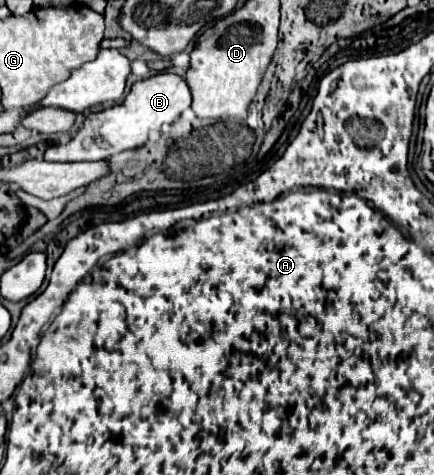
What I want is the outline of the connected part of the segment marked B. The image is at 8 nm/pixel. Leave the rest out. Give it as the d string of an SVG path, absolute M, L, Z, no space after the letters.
M158 73L136 81L126 99L110 109L90 113L82 129L66 145L50 145L44 153L46 161L102 161L126 149L142 147L152 131L160 131L164 123L174 123L180 113L190 107L192 97L188 83L176 73Z

